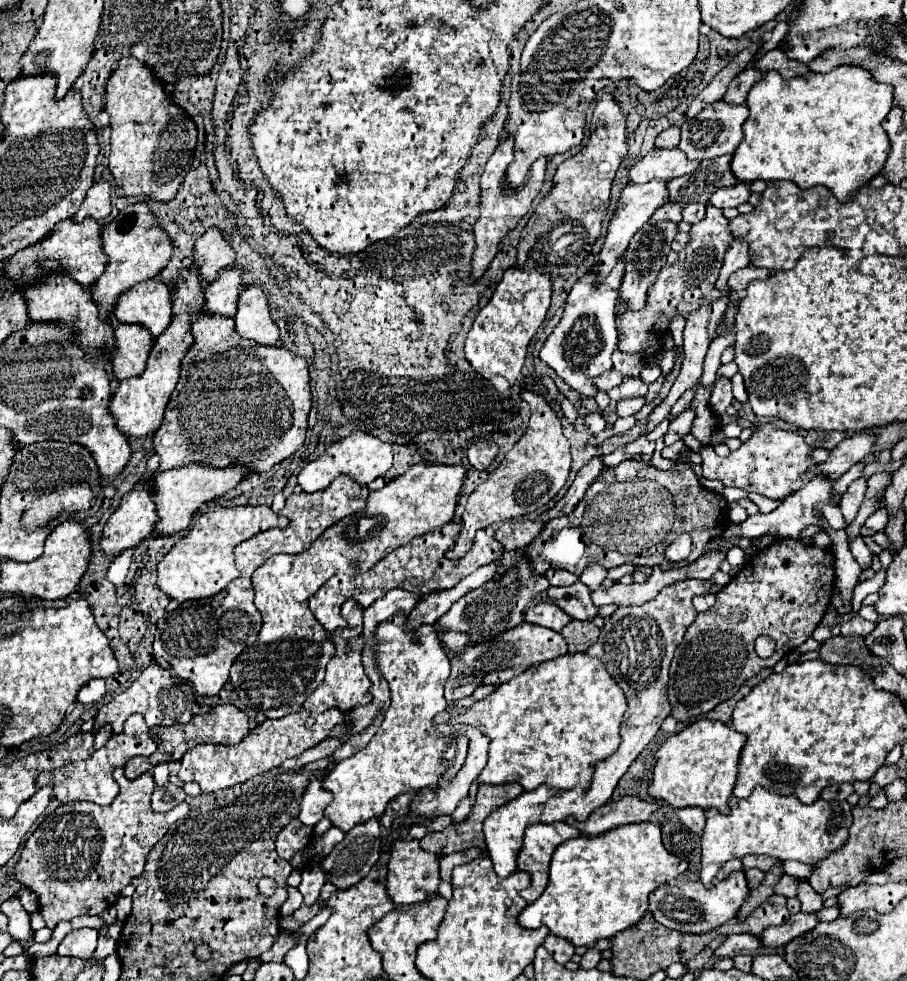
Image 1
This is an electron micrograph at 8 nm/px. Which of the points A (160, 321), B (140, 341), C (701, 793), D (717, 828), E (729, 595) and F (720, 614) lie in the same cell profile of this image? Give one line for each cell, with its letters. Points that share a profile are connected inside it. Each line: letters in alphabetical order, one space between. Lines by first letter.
A
B
C
D
E F

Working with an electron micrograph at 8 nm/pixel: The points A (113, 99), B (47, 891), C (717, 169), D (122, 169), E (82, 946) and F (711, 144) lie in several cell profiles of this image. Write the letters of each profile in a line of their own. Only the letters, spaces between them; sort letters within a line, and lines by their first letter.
A D
B
C
E
F

